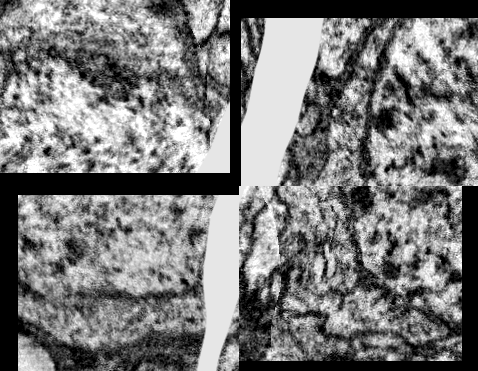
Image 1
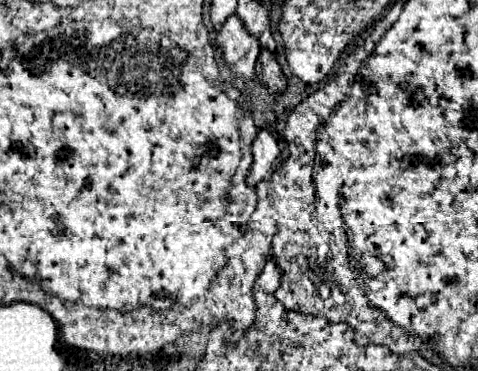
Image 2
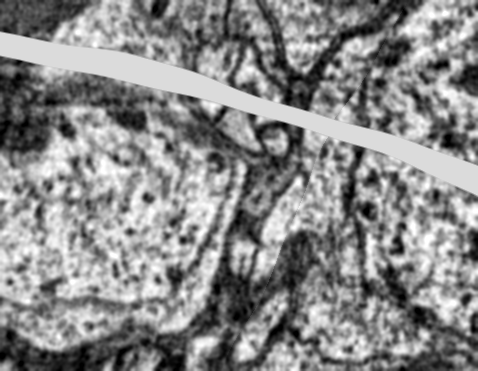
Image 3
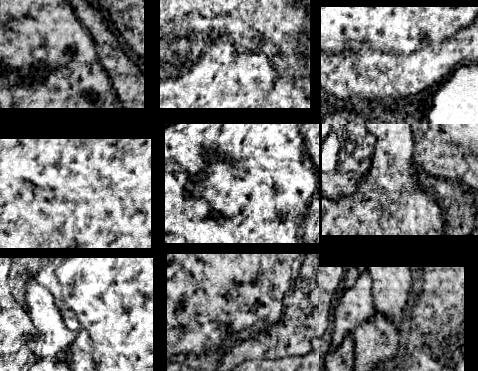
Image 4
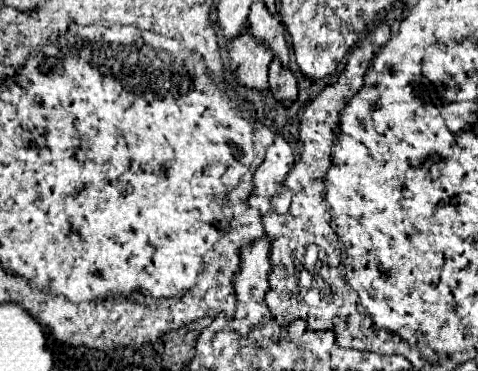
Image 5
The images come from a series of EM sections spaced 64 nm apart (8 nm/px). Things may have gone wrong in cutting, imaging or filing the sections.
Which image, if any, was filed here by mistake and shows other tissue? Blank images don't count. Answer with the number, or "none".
none

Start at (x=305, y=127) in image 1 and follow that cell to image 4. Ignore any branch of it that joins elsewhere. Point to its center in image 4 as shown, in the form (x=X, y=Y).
(x=338, y=362)

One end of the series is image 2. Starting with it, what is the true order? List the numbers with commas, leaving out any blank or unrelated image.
2, 5, 4, 1, 3

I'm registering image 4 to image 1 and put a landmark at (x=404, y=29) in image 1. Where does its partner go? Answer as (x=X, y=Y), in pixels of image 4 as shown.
(x=60, y=10)

